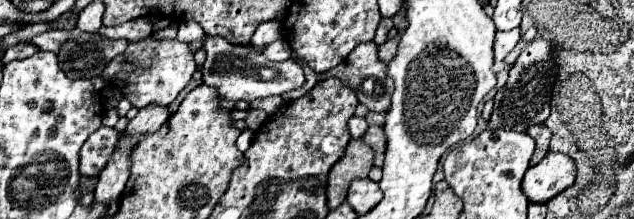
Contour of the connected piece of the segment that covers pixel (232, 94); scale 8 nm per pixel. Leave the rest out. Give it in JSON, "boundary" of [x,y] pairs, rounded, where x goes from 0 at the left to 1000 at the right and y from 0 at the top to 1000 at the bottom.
{"boundary":[[[287,96],[281,123],[281,187],[319,187],[319,224],[325,233],[325,288],[322,288],[322,379],[334,388],[344,406],[344,434],[350,452],[363,461],[401,461],[401,452],[416,452],[429,434],[448,434],[464,406],[476,406],[483,361],[476,306],[451,269],[445,288],[429,288],[423,279],[413,242],[404,242],[401,224],[391,224],[385,205],[366,205],[350,169],[331,169],[319,142],[319,123],[309,96]]]}

